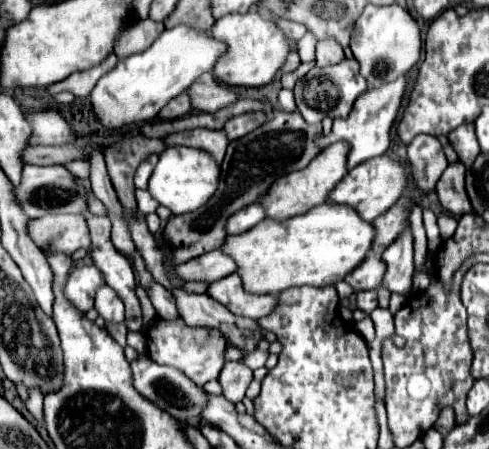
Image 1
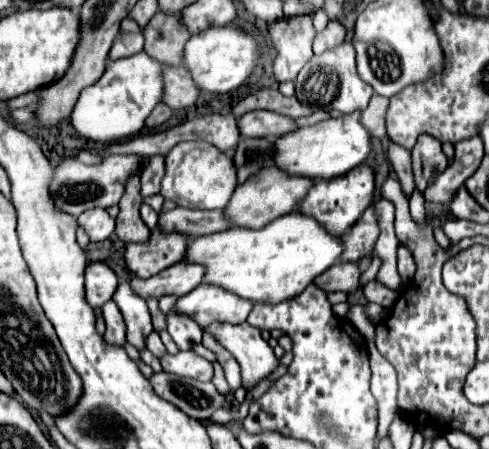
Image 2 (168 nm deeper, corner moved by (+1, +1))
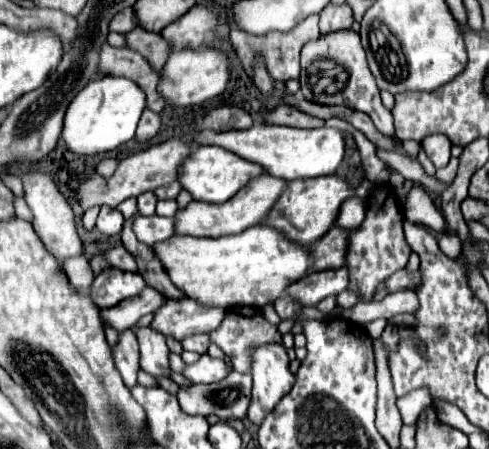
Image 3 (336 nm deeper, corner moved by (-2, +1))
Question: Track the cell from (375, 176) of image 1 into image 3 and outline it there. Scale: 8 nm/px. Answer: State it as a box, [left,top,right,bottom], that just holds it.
[263,176,355,246]

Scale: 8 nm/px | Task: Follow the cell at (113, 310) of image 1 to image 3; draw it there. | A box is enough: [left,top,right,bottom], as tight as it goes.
[113,330,139,388]

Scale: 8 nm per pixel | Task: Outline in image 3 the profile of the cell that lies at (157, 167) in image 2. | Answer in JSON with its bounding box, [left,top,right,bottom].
[155,182,181,200]

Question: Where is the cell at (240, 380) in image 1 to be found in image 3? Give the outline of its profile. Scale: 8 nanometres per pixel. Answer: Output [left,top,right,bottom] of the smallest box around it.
[211,306,281,372]

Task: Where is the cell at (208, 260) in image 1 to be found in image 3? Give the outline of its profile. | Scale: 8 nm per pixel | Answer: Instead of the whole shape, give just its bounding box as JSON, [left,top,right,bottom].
[99,286,163,332]

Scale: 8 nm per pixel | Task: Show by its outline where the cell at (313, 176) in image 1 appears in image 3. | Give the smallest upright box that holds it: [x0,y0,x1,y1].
[175,174,285,236]

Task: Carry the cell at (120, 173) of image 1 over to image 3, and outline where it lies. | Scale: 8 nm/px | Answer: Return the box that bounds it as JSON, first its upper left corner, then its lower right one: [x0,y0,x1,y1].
[121,220,185,300]

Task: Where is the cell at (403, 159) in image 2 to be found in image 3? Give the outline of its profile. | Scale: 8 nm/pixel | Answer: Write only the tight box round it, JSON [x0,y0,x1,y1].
[301,30,393,136]

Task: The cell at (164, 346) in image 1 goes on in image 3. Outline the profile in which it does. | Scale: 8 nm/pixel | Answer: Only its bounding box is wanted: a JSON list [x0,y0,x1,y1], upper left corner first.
[183,354,229,384]

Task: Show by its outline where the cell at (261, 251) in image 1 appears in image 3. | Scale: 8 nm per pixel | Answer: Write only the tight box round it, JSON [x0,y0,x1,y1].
[151,224,311,308]

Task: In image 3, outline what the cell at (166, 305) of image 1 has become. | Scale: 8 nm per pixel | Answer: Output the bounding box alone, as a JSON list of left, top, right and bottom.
[181,334,209,354]

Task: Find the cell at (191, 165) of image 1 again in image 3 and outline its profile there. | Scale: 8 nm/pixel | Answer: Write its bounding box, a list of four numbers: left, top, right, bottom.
[179,146,265,204]

